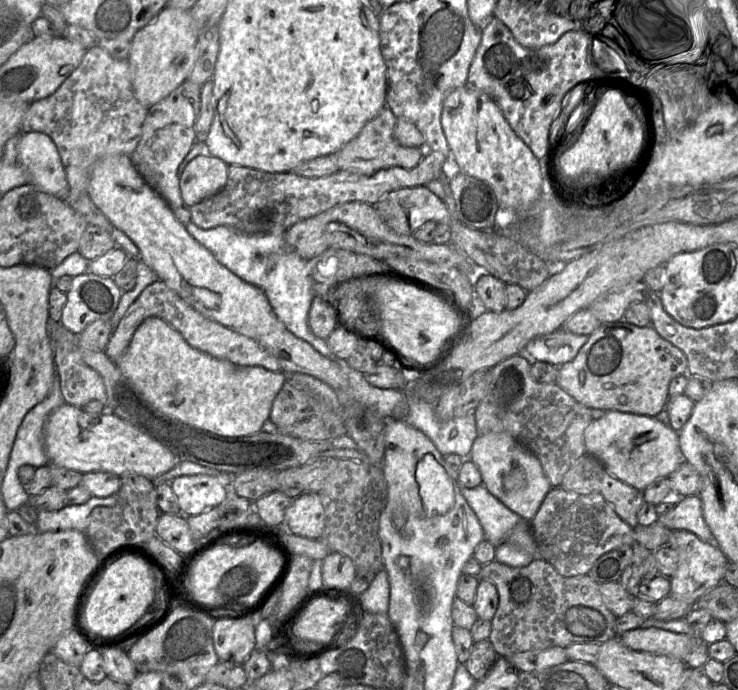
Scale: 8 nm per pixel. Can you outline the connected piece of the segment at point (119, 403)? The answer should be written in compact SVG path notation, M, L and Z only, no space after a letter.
M48 318L47 334L50 338L54 354L54 343L74 343L75 346L80 347L80 353L84 362L94 369L102 378L107 394L107 407L105 412L112 412L119 418L127 421L133 426L137 427L142 432L148 434L153 439L160 442L163 446L168 448L180 461L190 461L199 465L209 467L218 471L227 471L233 474L240 474L254 469L269 469L274 471L283 471L289 468L296 468L307 464L313 459L320 458L338 458L351 459L358 462L369 463L365 453L354 442L349 435L342 435L336 438L327 440L309 441L300 438L295 438L286 433L282 433L273 426L269 426L263 430L246 436L222 436L212 432L196 428L187 423L184 423L176 418L168 416L150 405L142 396L130 385L127 379L122 375L121 371L112 359L110 359L105 352L96 352L88 350L80 346L79 335L67 330L60 322L56 322Z

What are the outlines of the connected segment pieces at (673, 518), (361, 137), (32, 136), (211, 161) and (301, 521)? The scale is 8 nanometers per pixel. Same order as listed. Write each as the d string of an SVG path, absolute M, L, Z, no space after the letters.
M698 495L681 497L673 510L658 515L657 522L671 531L685 530L704 541L713 542L713 534L704 519L702 501Z
M384 107L378 115L367 122L359 134L344 145L335 154L340 170L353 171L363 175L373 175L381 169L402 167L411 169L423 159L425 148L406 147L398 143L394 137L397 118L388 107Z
M41 132L20 134L18 163L28 173L29 184L65 198L69 184L57 147L48 135Z
M203 153L191 160L179 175L184 207L191 207L222 190L228 179L228 164Z
M317 492L294 498L285 512L285 526L294 534L321 539L325 529L325 510Z

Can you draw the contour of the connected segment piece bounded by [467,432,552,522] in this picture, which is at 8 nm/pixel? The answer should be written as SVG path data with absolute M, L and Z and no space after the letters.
M506 432L478 435L467 459L480 470L488 491L523 520L530 522L534 518L552 489L536 455Z

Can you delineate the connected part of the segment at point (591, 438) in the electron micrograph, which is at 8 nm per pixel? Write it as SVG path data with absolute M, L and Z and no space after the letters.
M607 411L585 429L584 443L586 454L598 459L615 478L640 491L657 479L669 477L685 462L679 433L656 417Z

